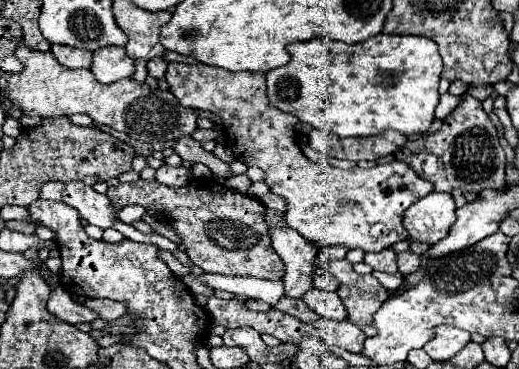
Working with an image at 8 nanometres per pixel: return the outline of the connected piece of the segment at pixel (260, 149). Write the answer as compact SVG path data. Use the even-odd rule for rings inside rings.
M169 62L165 78L169 82L171 92L183 106L193 110L209 110L211 114L223 120L227 132L227 146L231 148L233 156L243 164L257 166L265 172L265 184L269 186L269 190L287 200L287 212L285 212L287 226L297 230L317 250L329 246L345 246L347 250L359 248L363 252L381 252L391 244L405 240L407 234L401 224L403 212L413 202L417 202L419 198L427 196L433 190L433 184L421 180L407 164L401 164L399 160L391 160L387 164L373 168L355 166L349 170L311 162L295 142L295 124L299 120L293 114L281 112L279 108L273 108L269 104L265 94L265 74L261 72L229 72L205 64L191 66L191 64Z

